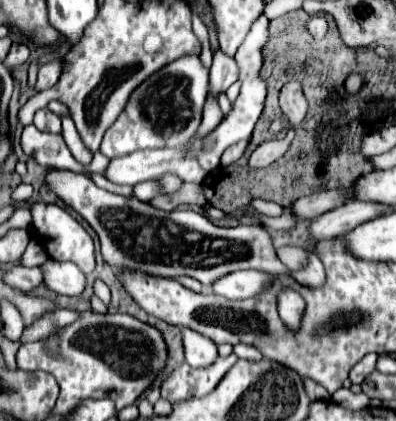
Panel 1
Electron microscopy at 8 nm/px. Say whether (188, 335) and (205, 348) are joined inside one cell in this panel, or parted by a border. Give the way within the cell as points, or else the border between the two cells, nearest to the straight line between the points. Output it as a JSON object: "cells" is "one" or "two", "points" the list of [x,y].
{"cells":"one","points":[[197,344]]}

